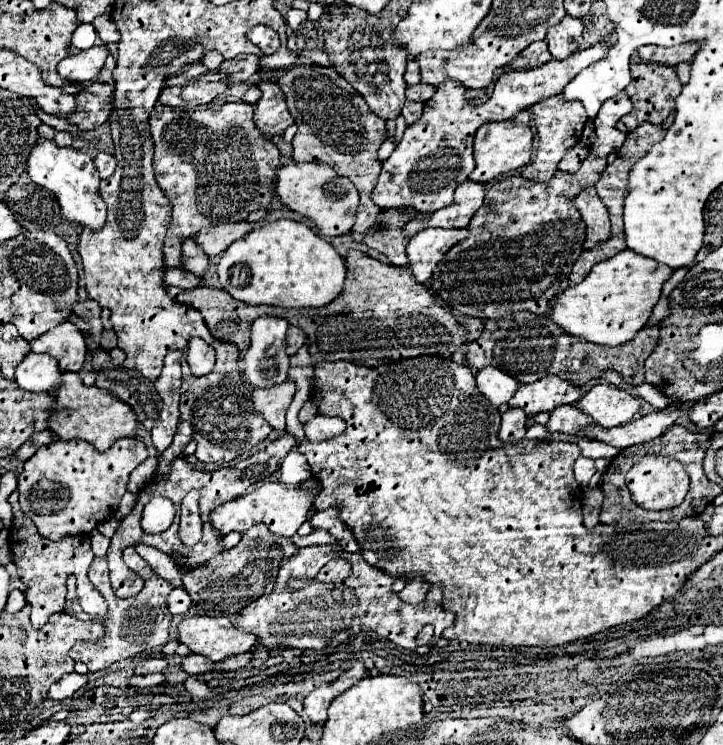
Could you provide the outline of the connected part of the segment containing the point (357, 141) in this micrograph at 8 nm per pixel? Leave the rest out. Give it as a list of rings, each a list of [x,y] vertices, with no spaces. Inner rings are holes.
[[[294,65],[290,69],[278,71],[276,83],[280,85],[288,109],[298,125],[298,133],[292,139],[292,159],[322,161],[356,185],[360,193],[360,209],[352,227],[352,237],[354,241],[362,243],[364,233],[382,213],[382,209],[372,203],[372,189],[376,187],[376,179],[380,175],[380,161],[376,159],[376,151],[386,137],[386,121],[372,113],[364,97],[332,67]]]

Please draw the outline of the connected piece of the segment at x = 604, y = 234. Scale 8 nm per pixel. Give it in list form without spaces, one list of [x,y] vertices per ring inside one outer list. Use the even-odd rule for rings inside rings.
[[[584,187],[576,195],[576,207],[582,215],[582,221],[586,225],[586,241],[584,249],[592,249],[598,243],[606,241],[610,237],[610,221],[608,221],[608,209],[596,195],[594,187]]]

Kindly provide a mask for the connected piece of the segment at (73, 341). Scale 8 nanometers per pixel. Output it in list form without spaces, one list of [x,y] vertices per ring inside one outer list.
[[[72,321],[44,333],[44,337],[30,343],[30,349],[34,353],[48,353],[56,357],[62,371],[80,371],[88,351],[84,333]]]

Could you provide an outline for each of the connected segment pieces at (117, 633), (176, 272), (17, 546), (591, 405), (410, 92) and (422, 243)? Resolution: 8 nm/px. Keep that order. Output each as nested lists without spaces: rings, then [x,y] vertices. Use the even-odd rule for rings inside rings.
[[[134,547],[124,549],[124,561],[132,571],[142,575],[146,583],[144,583],[144,589],[138,595],[128,597],[128,599],[120,599],[116,595],[106,595],[106,601],[108,601],[108,607],[110,607],[110,615],[106,617],[106,635],[100,637],[98,641],[94,641],[94,643],[78,641],[70,649],[70,657],[74,661],[86,663],[90,671],[100,671],[108,663],[122,661],[126,657],[134,657],[134,655],[146,653],[154,647],[160,647],[160,645],[168,643],[172,614],[167,610],[167,597],[168,593],[172,591],[172,585],[168,581],[164,581],[162,577],[158,577],[152,571],[152,567],[134,551]]]
[[[168,269],[164,273],[162,281],[164,281],[164,287],[174,285],[174,287],[180,287],[180,289],[192,289],[192,287],[200,285],[202,279],[192,275],[192,273],[188,273],[188,271],[184,271],[184,269]]]
[[[14,491],[8,501],[14,509],[14,525],[12,525],[12,541],[10,541],[14,563],[18,565],[20,579],[26,585],[26,601],[32,607],[32,625],[42,627],[52,613],[64,611],[68,575],[88,571],[88,565],[94,559],[90,547],[90,535],[64,535],[58,541],[48,541],[38,533],[36,525],[22,513],[18,503],[18,491]]]
[[[602,383],[594,385],[580,401],[576,401],[576,407],[602,427],[618,427],[634,417],[640,409],[640,401],[624,389]]]
[[[418,83],[418,85],[412,85],[406,89],[406,97],[408,101],[428,101],[430,97],[434,95],[434,87],[430,85],[424,85],[424,83]]]
[[[424,229],[416,233],[416,237],[412,237],[406,247],[406,269],[412,271],[416,281],[424,283],[426,279],[430,279],[432,269],[436,267],[436,263],[440,263],[444,253],[466,235],[466,229]]]

